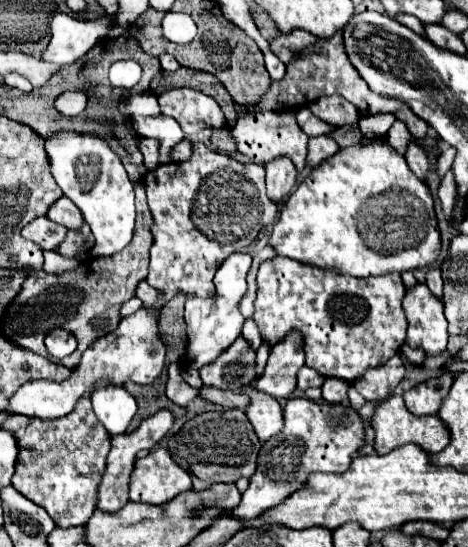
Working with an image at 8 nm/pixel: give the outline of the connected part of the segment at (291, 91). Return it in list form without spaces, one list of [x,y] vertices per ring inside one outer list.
[[[337,30],[331,38],[319,38],[319,46],[315,46],[317,52],[307,52],[303,50],[303,54],[295,54],[295,60],[291,60],[285,68],[285,76],[281,80],[273,80],[271,86],[267,88],[267,92],[263,94],[263,98],[253,106],[253,110],[239,106],[237,114],[259,114],[259,112],[267,112],[267,110],[275,110],[275,112],[285,112],[285,110],[295,110],[295,106],[307,106],[313,100],[327,96],[327,94],[339,94],[343,98],[347,98],[351,104],[355,104],[359,108],[361,114],[379,114],[379,112],[393,112],[399,120],[403,120],[407,124],[407,128],[411,130],[413,136],[427,140],[427,146],[433,146],[433,134],[431,128],[427,126],[427,122],[419,120],[417,114],[411,114],[411,108],[405,102],[393,100],[393,98],[383,98],[373,94],[371,90],[367,90],[367,84],[363,82],[363,78],[359,78],[357,70],[351,66],[345,48],[343,48],[343,32]]]

